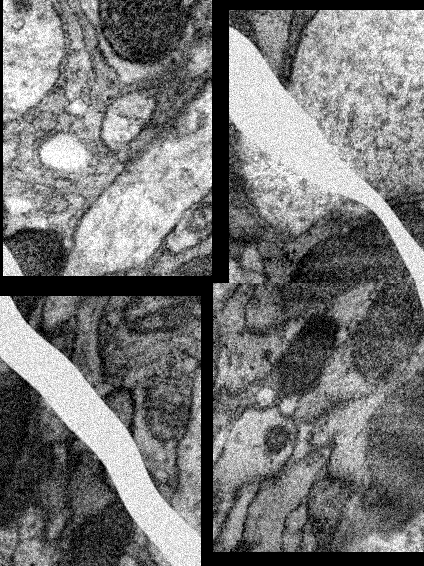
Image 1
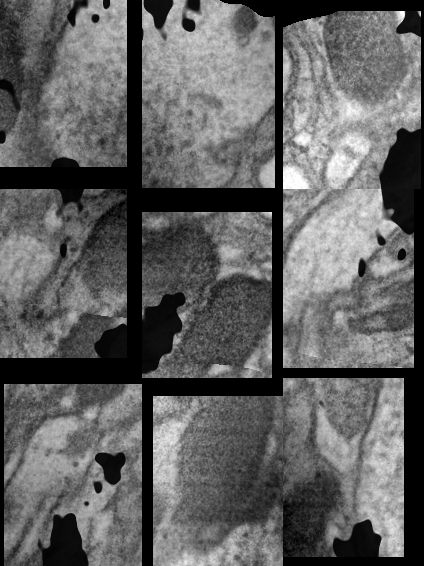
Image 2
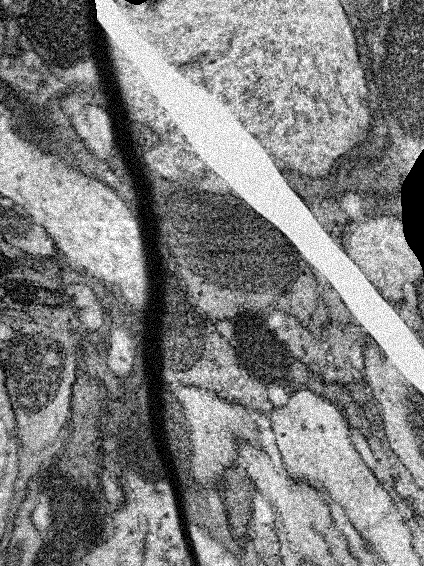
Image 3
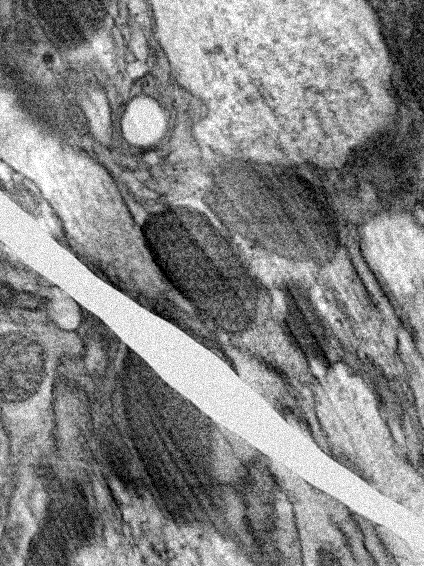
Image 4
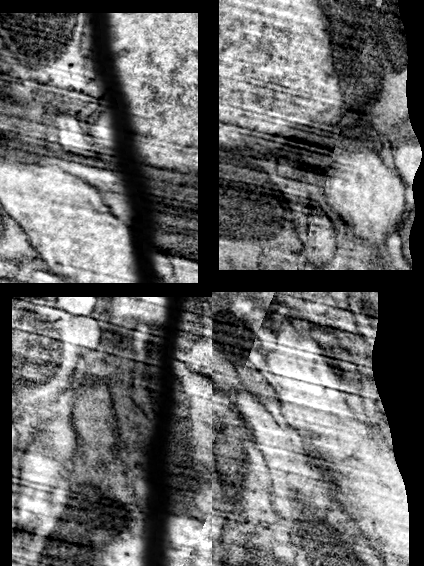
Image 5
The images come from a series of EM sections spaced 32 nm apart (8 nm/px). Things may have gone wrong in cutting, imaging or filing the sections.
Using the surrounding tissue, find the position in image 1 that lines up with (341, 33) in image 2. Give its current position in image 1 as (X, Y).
(113, 2)

